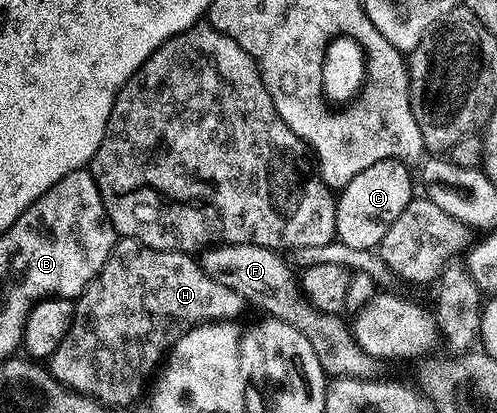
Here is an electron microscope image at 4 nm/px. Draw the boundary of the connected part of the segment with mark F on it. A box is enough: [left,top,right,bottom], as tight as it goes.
[200,243,376,379]

